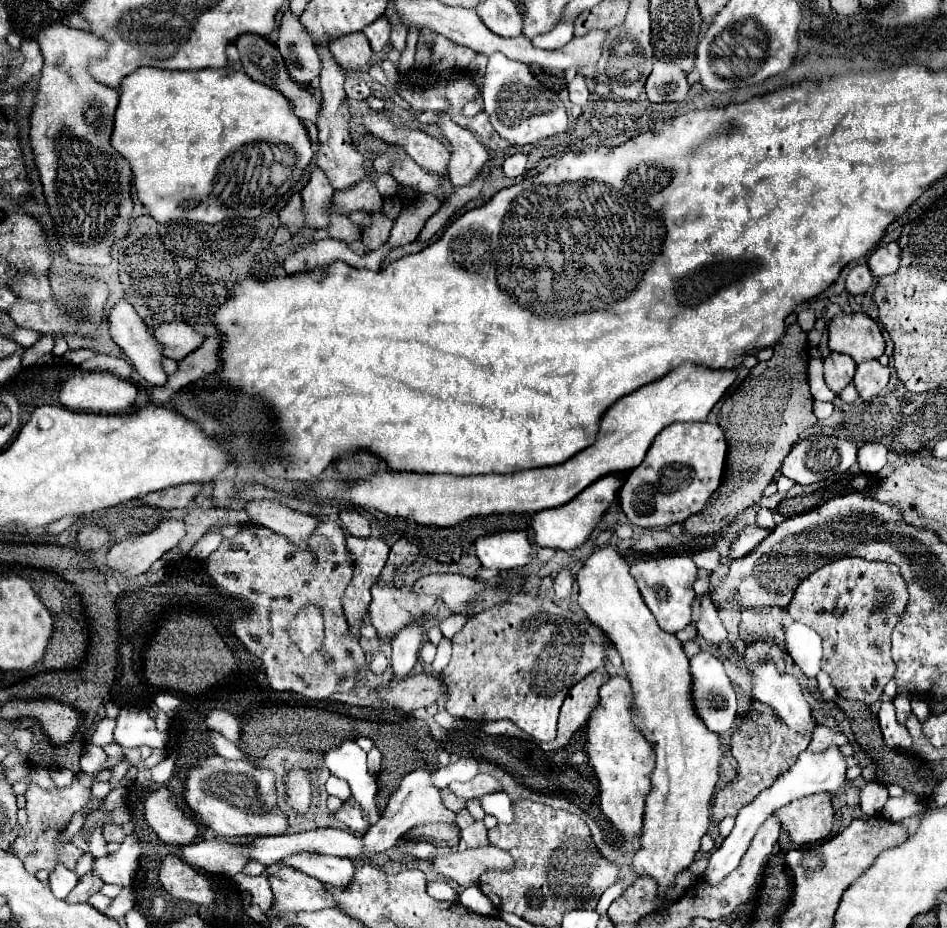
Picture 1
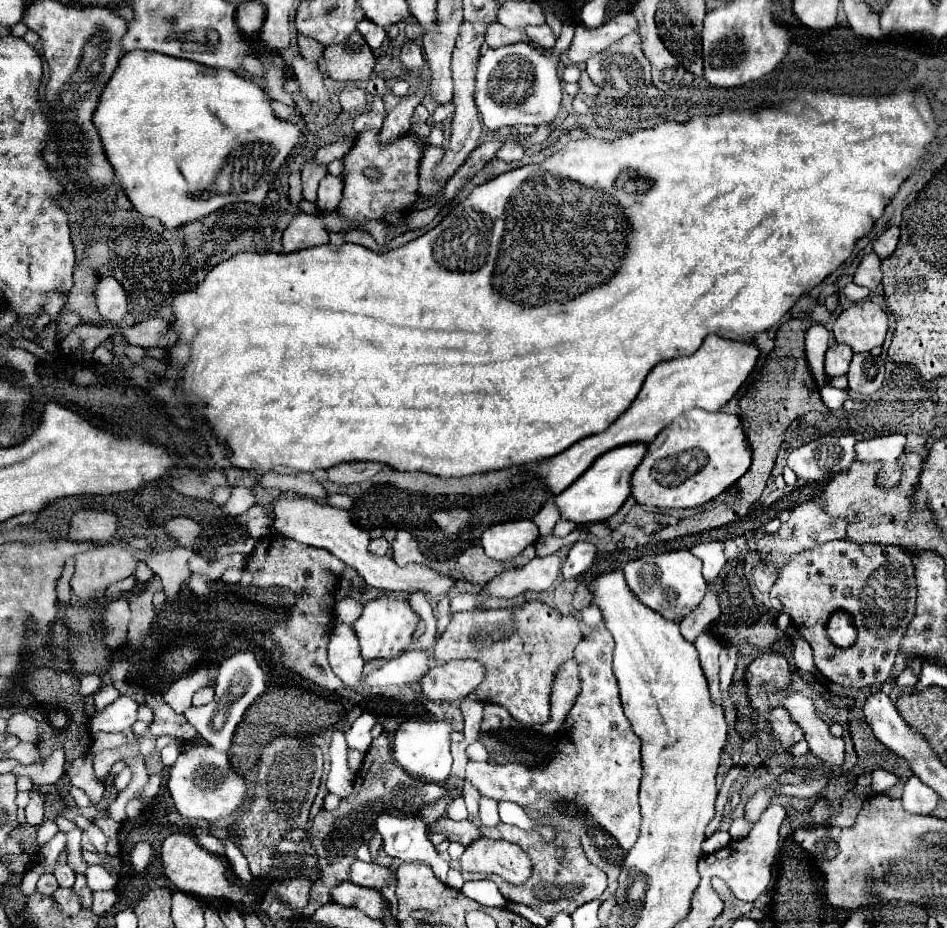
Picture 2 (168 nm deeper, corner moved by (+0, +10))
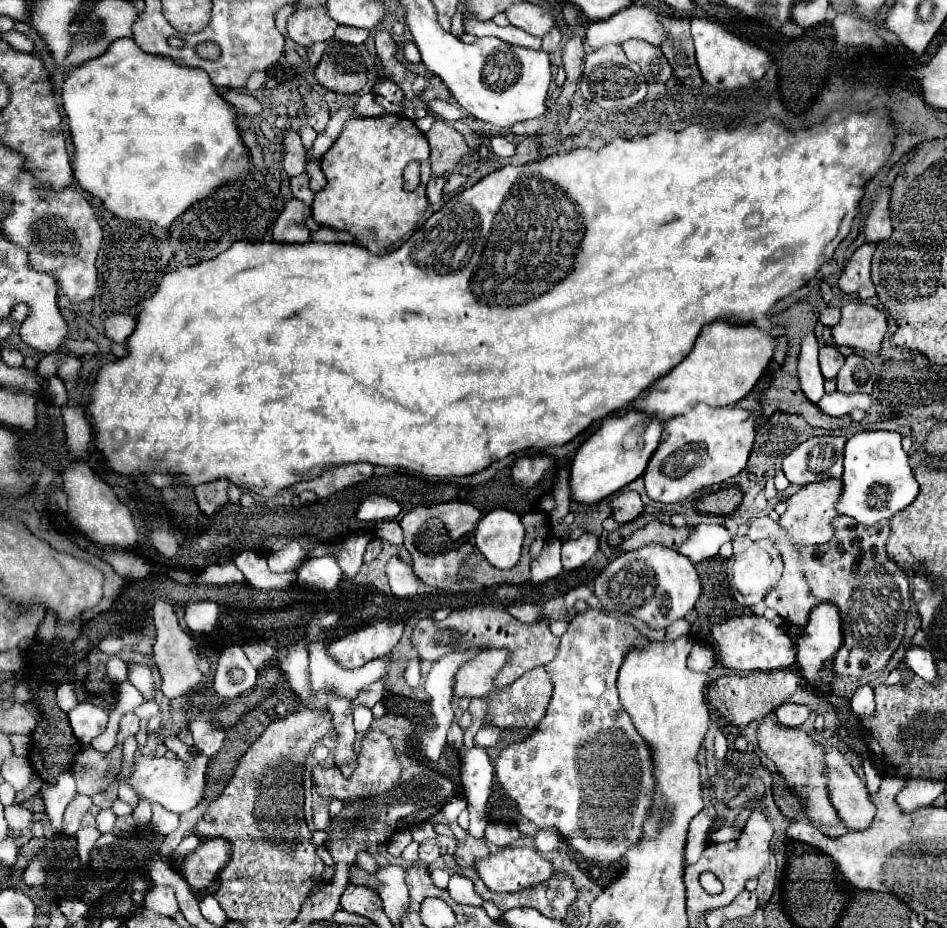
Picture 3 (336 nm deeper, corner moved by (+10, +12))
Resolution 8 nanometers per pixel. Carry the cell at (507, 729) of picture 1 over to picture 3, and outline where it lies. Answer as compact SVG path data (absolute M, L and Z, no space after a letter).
M543 667L531 669L515 683L493 691L493 695L487 697L489 705L485 721L501 729L511 729L515 727L513 723L517 723L517 715L521 715L521 711L529 711L533 719L537 719L537 715L545 715L549 695L553 693L551 687L553 683L549 683Z

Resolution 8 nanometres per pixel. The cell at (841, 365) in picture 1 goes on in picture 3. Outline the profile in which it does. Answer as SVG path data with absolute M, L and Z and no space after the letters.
M821 347L819 351L819 363L821 363L821 373L825 379L835 379L839 369L845 363L845 357L839 353L835 347Z

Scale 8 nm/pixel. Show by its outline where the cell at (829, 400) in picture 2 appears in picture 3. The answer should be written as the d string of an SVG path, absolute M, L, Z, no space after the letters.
M825 393L819 407L827 415L849 415L853 409L863 409L867 411L871 407L871 395L855 393L855 395L845 395L845 393Z

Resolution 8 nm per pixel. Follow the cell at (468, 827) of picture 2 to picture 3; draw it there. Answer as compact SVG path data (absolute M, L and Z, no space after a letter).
M467 835L467 841L457 847L457 865L473 867L479 859L485 859L489 855L491 855L491 849L483 839L473 839L471 835Z

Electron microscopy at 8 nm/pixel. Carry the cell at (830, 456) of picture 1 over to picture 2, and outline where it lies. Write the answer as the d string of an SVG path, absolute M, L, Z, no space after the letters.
M819 437L793 449L787 457L797 477L819 481L829 473L841 473L855 461L855 437Z

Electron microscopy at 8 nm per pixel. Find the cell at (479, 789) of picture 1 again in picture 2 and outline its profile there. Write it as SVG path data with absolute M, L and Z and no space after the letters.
M601 627L593 629L589 637L575 649L575 659L581 669L581 693L567 715L563 739L555 749L553 761L543 769L527 769L519 763L481 765L467 763L465 779L481 791L481 795L491 799L513 801L521 807L547 813L549 805L563 801L575 801L591 817L591 825L599 825L609 831L619 845L629 851L641 831L639 813L639 779L641 779L641 741L631 731L623 707L619 701L617 679L613 675L613 637Z

